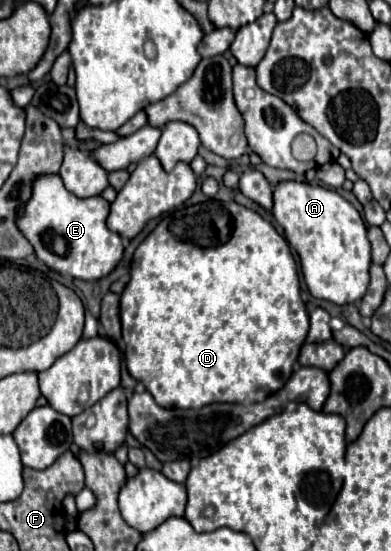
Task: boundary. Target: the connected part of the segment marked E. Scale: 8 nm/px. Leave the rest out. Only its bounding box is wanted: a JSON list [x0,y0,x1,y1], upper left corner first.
[16,175,122,281]

